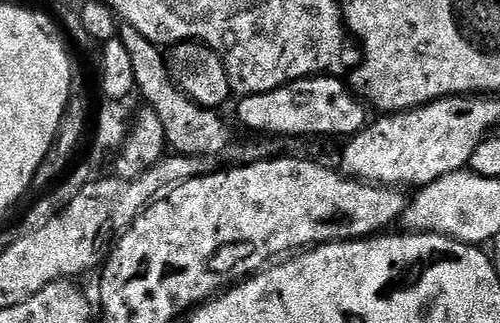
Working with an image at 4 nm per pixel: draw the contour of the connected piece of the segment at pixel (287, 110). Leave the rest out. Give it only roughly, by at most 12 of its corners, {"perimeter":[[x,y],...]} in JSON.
{"perimeter":[[318,74],[240,97],[253,134],[341,136],[367,126],[348,83]]}

